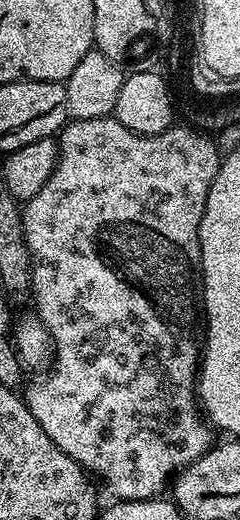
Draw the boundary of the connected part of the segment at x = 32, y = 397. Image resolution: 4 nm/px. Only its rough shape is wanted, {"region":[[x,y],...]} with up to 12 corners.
{"region":[[70,119],[21,225],[43,434],[151,500],[197,403],[212,135]]}

